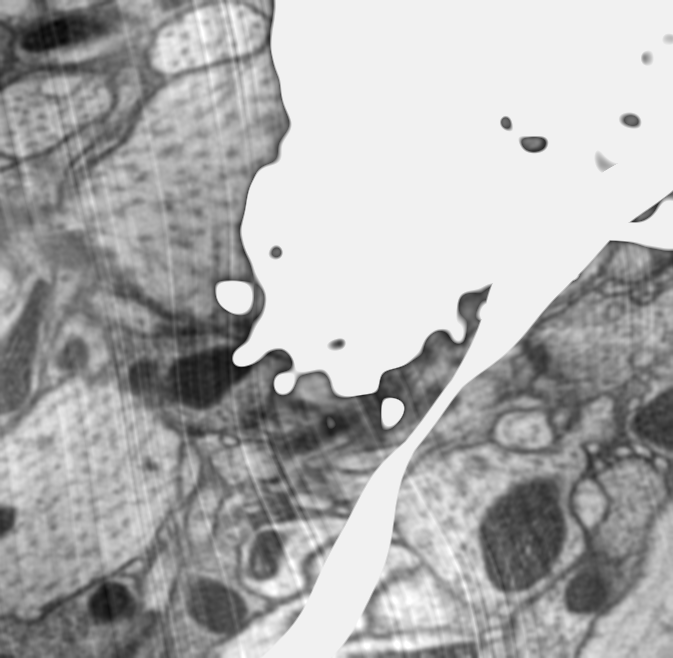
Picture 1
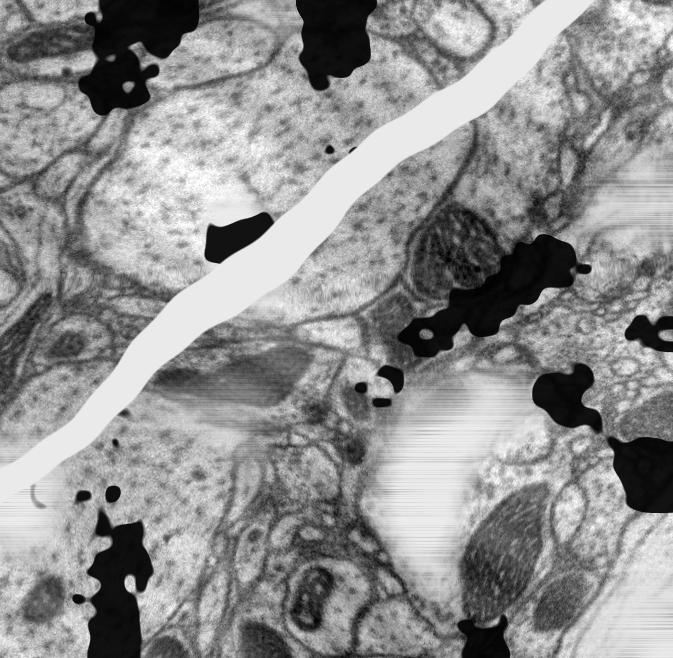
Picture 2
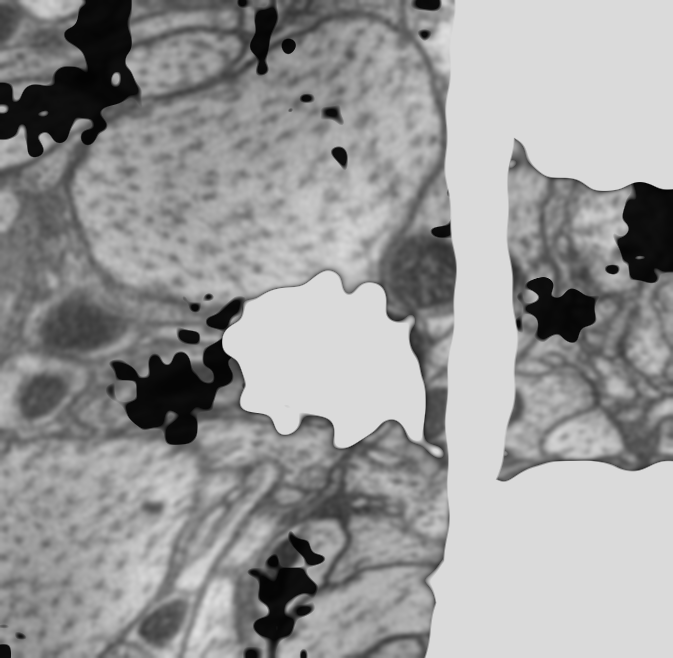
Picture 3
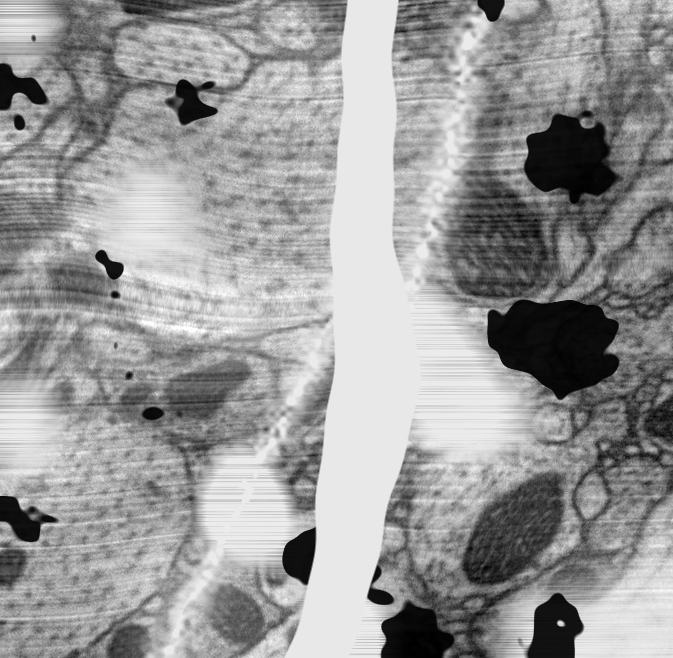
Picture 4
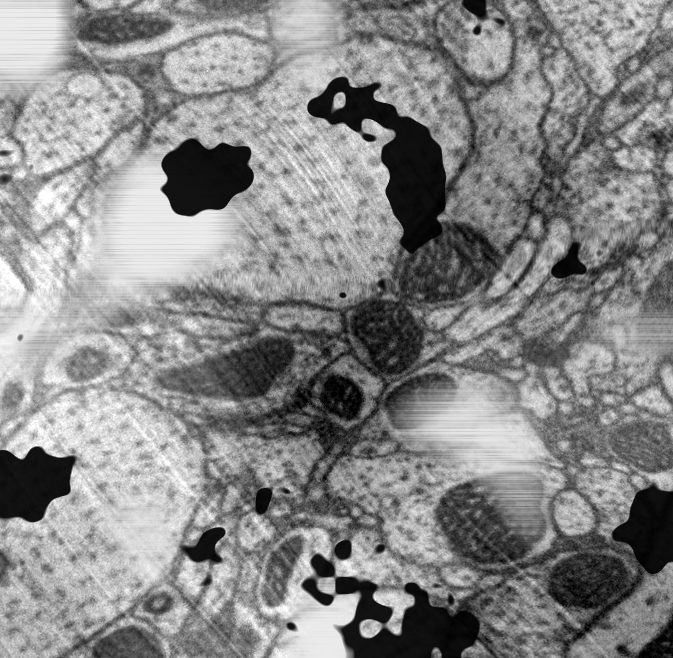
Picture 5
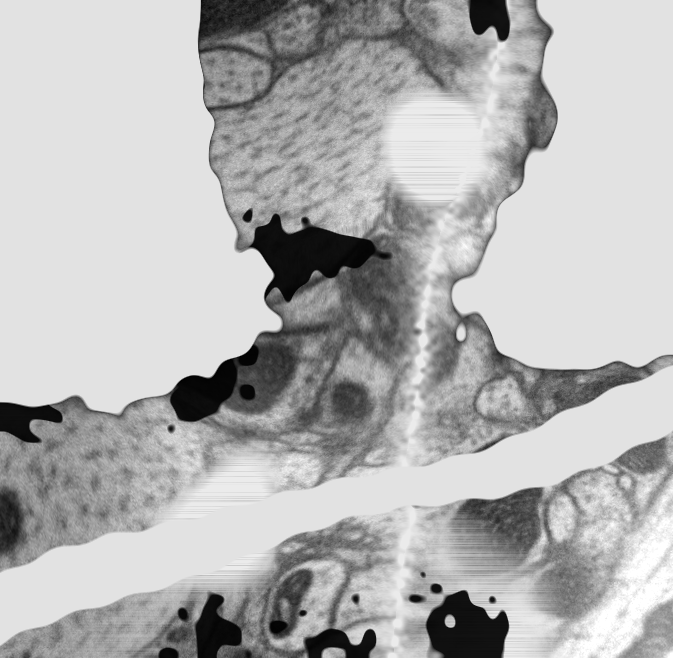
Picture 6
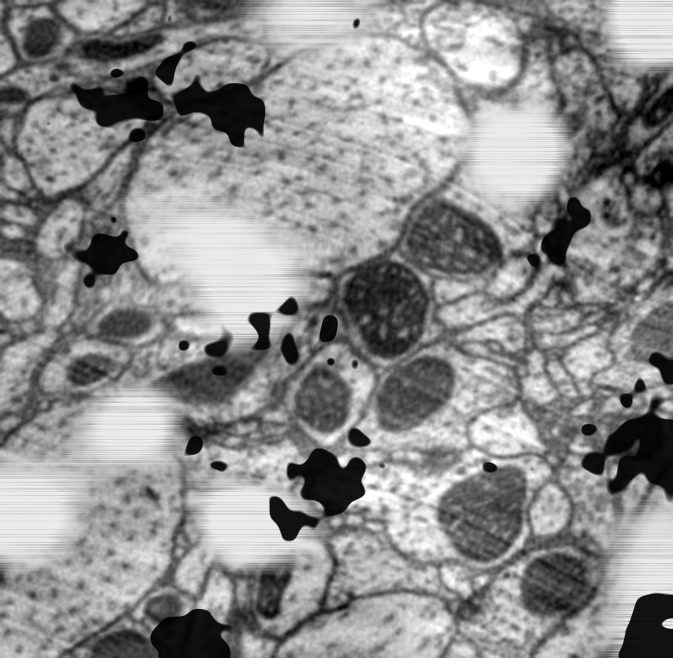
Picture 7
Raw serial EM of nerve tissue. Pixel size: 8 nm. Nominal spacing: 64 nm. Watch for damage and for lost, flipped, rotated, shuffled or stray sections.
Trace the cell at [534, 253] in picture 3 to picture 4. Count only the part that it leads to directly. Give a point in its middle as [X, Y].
[552, 89]

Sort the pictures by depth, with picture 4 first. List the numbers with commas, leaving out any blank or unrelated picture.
4, 1, 2, 6, 5, 7, 3

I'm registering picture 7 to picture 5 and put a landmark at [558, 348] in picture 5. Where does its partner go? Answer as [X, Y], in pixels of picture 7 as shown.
[558, 351]

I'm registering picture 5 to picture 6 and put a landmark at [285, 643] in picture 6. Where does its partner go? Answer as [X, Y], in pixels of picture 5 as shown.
[278, 610]

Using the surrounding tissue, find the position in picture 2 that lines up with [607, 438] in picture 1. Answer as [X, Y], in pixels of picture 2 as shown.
[595, 439]

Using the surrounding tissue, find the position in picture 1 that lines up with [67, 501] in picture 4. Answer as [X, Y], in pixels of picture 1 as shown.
[71, 461]

